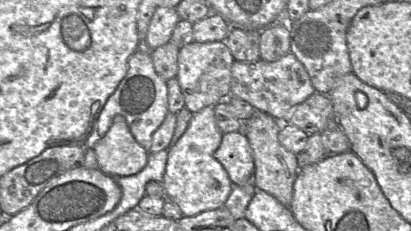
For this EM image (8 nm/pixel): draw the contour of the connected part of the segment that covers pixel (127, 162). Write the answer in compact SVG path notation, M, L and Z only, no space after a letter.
M115 116L107 133L92 141L98 169L109 176L130 176L141 171L149 152L132 136L122 116Z

